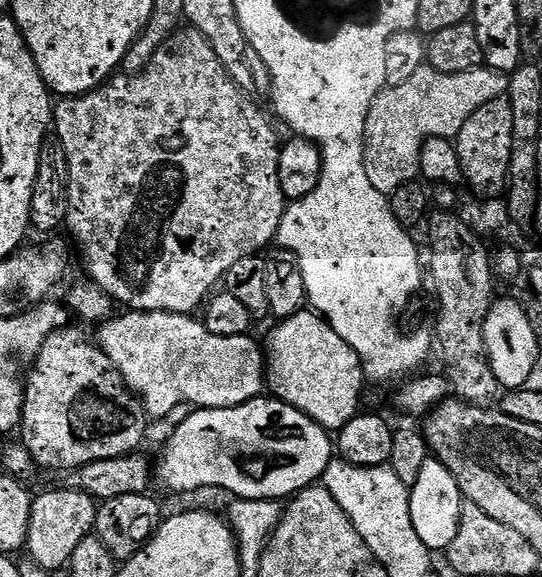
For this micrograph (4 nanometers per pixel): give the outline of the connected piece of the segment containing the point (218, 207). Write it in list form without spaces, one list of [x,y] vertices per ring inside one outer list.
[[[176,31],[163,44],[162,48],[156,51],[156,55],[152,55],[152,59],[148,63],[148,67],[144,67],[144,71],[140,71],[136,75],[127,77],[125,75],[115,75],[110,78],[106,84],[93,89],[90,93],[82,93],[79,97],[64,97],[61,98],[53,106],[52,109],[52,129],[59,141],[61,141],[64,151],[68,155],[68,175],[70,176],[70,202],[68,203],[68,211],[66,212],[65,228],[70,229],[70,233],[74,236],[73,244],[76,246],[76,253],[82,256],[82,265],[86,268],[86,273],[91,282],[97,285],[98,288],[106,292],[111,302],[118,301],[130,311],[137,311],[139,313],[185,313],[187,315],[195,312],[194,308],[201,306],[215,292],[216,286],[214,284],[221,282],[225,278],[226,273],[232,267],[236,267],[236,263],[240,263],[240,259],[245,257],[252,257],[261,254],[262,248],[265,247],[269,241],[273,242],[278,236],[278,228],[282,222],[283,215],[286,214],[286,206],[288,198],[282,194],[280,181],[278,179],[278,150],[280,148],[280,140],[278,141],[278,133],[274,130],[272,122],[266,118],[266,113],[262,109],[257,109],[252,102],[249,101],[247,94],[238,88],[238,84],[224,71],[224,67],[218,59],[216,53],[212,51],[210,44],[200,36],[199,33],[193,31]]]

